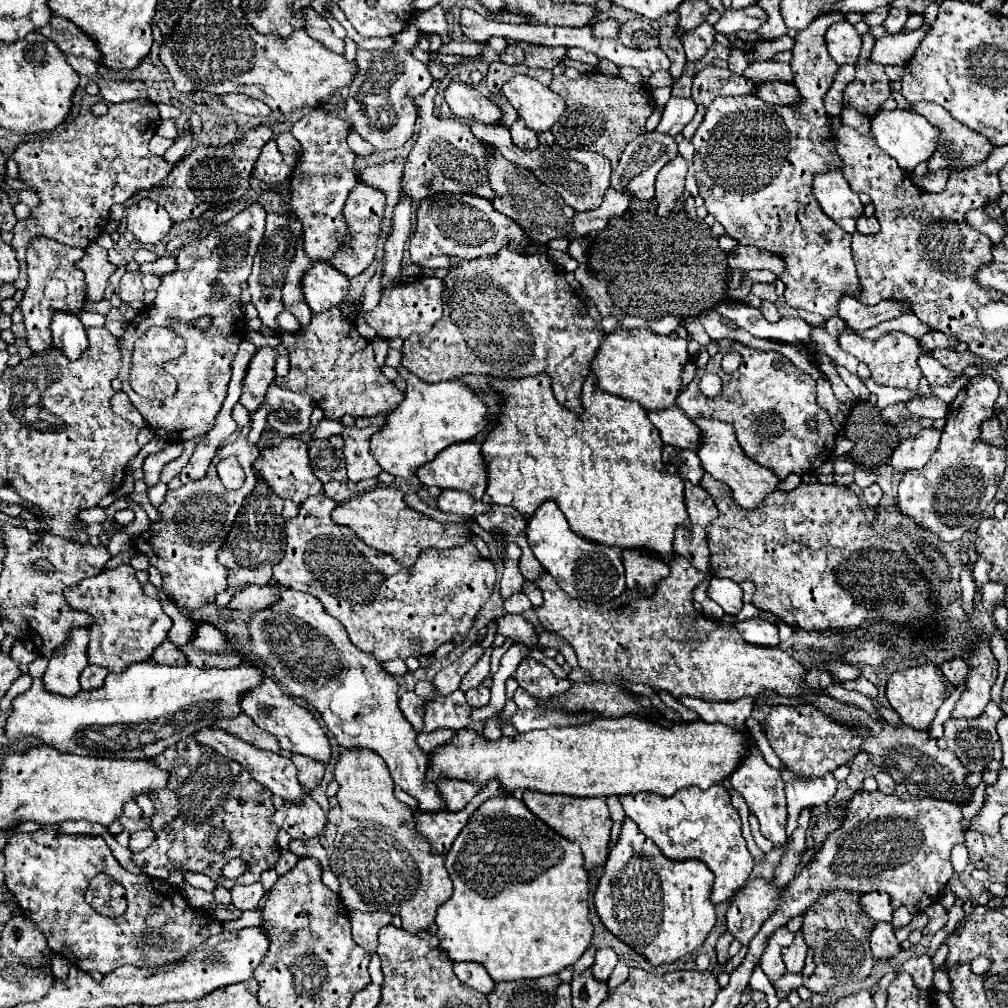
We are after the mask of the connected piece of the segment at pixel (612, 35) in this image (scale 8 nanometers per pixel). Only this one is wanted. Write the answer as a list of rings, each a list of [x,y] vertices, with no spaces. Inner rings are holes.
[[[607,17],[607,19],[601,19],[593,25],[593,33],[595,37],[603,37],[603,39],[617,39],[617,31],[621,29],[621,23],[613,17]]]

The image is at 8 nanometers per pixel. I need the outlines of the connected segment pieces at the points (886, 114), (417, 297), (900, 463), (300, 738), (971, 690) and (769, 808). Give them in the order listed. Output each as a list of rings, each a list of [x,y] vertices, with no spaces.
[[[895,107],[893,111],[889,109],[879,109],[873,117],[871,117],[871,135],[875,139],[875,143],[887,151],[905,173],[911,173],[915,169],[915,165],[919,165],[921,161],[927,161],[931,157],[931,153],[935,151],[935,143],[937,143],[937,135],[939,131],[919,113],[913,113],[909,109],[901,109]]]
[[[415,277],[415,281],[411,281],[411,283],[397,283],[389,289],[385,289],[383,297],[379,299],[379,305],[373,311],[369,311],[369,313],[359,311],[359,313],[363,313],[363,319],[367,321],[369,327],[377,329],[379,337],[383,337],[383,339],[391,339],[391,337],[407,339],[413,333],[429,333],[431,331],[435,321],[443,315],[443,295],[445,295],[445,291],[447,291],[447,285],[439,277]]]
[[[925,427],[921,429],[917,435],[909,437],[907,441],[903,441],[891,455],[891,465],[905,473],[905,471],[913,471],[923,467],[929,457],[937,451],[939,441],[941,441],[941,429],[935,427]]]
[[[263,673],[261,683],[247,691],[245,695],[241,695],[239,707],[265,731],[269,731],[271,735],[277,737],[277,741],[281,743],[281,749],[287,749],[291,753],[301,753],[313,759],[319,759],[323,763],[329,761],[331,749],[329,749],[329,741],[325,731],[321,729],[321,725],[317,723],[317,719],[301,705],[297,705],[289,695],[283,693],[283,689]]]
[[[979,641],[979,647],[971,657],[967,657],[969,663],[969,679],[967,687],[957,701],[951,717],[955,719],[975,719],[979,717],[987,703],[991,701],[991,687],[997,679],[997,659],[993,657],[987,641]]]
[[[751,745],[743,757],[743,761],[737,765],[733,775],[729,777],[733,789],[737,789],[743,799],[747,801],[749,809],[757,815],[761,823],[761,833],[775,843],[775,847],[783,845],[787,835],[785,835],[785,823],[787,823],[787,805],[785,805],[785,783],[779,773],[779,769],[773,769],[765,763],[759,747]]]

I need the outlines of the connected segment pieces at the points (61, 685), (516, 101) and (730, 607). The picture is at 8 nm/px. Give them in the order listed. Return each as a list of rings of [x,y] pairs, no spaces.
[[[73,627],[67,639],[55,649],[49,659],[49,667],[43,675],[43,683],[53,693],[75,695],[81,691],[79,675],[87,667],[87,643],[89,643],[89,627]]]
[[[515,75],[503,85],[503,95],[535,133],[549,131],[565,111],[561,95],[543,87],[529,75]]]
[[[713,577],[707,595],[709,595],[709,599],[713,599],[715,603],[719,603],[725,613],[733,613],[733,615],[735,615],[735,613],[741,611],[743,591],[741,591],[739,583],[731,581],[731,579]]]

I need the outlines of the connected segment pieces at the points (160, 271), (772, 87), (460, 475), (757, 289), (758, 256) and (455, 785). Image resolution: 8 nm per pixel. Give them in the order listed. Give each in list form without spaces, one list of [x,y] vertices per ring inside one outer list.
[[[161,257],[155,263],[144,263],[140,270],[144,275],[167,275],[167,273],[173,273],[175,267],[177,267],[175,257]]]
[[[783,81],[759,85],[757,97],[761,97],[771,105],[781,105],[781,107],[793,107],[801,103],[801,95],[797,87],[793,83],[783,83]]]
[[[465,441],[465,443],[453,443],[447,447],[447,451],[441,451],[427,467],[419,467],[419,481],[423,485],[435,485],[441,489],[457,489],[465,491],[475,499],[481,499],[487,487],[487,471],[485,461],[481,457],[481,445],[477,441]]]
[[[757,283],[751,291],[753,295],[761,297],[761,299],[767,299],[767,301],[777,301],[777,295],[775,295],[775,285],[773,283]]]
[[[737,245],[727,255],[727,263],[731,269],[769,269],[777,277],[785,273],[785,261],[779,255],[773,255],[769,251],[757,249],[757,247],[745,247]]]
[[[439,779],[437,789],[441,799],[445,797],[447,811],[461,811],[477,793],[479,787],[467,781],[451,781],[451,779]]]

